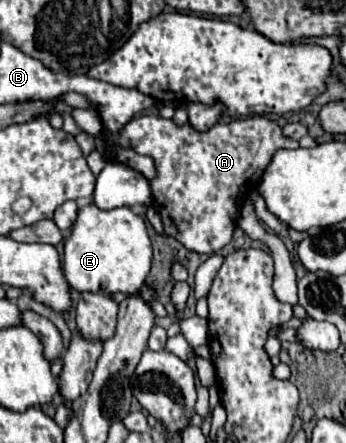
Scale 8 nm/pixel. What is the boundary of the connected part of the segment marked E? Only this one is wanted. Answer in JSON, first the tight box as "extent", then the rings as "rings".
{"extent":[62,204,152,294],"rings":[[[88,204],[78,210],[76,224],[64,240],[62,270],[68,284],[78,292],[134,294],[146,280],[152,264],[152,246],[146,224],[130,208],[100,210]]]}

